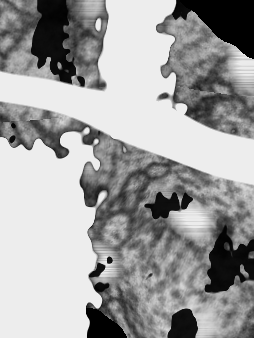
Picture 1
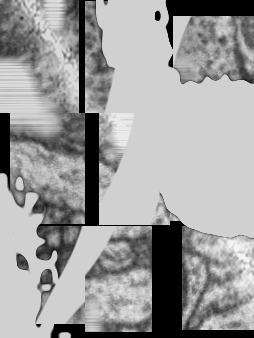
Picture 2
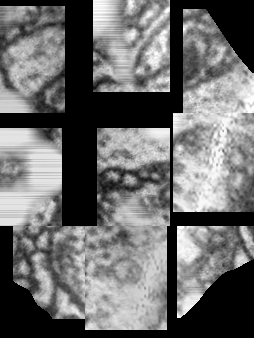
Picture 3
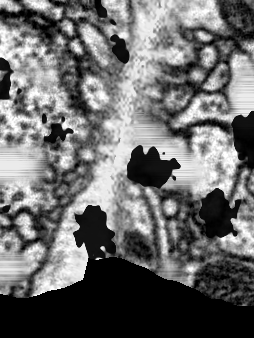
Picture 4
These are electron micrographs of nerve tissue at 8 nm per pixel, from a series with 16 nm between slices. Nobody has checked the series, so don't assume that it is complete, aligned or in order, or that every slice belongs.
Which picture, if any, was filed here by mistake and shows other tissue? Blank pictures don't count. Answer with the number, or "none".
none

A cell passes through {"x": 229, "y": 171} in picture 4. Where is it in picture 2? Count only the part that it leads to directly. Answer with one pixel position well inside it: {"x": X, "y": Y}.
{"x": 131, "y": 297}

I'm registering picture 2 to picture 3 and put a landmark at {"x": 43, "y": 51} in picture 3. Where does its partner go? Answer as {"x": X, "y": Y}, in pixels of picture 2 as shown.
{"x": 111, "y": 301}

